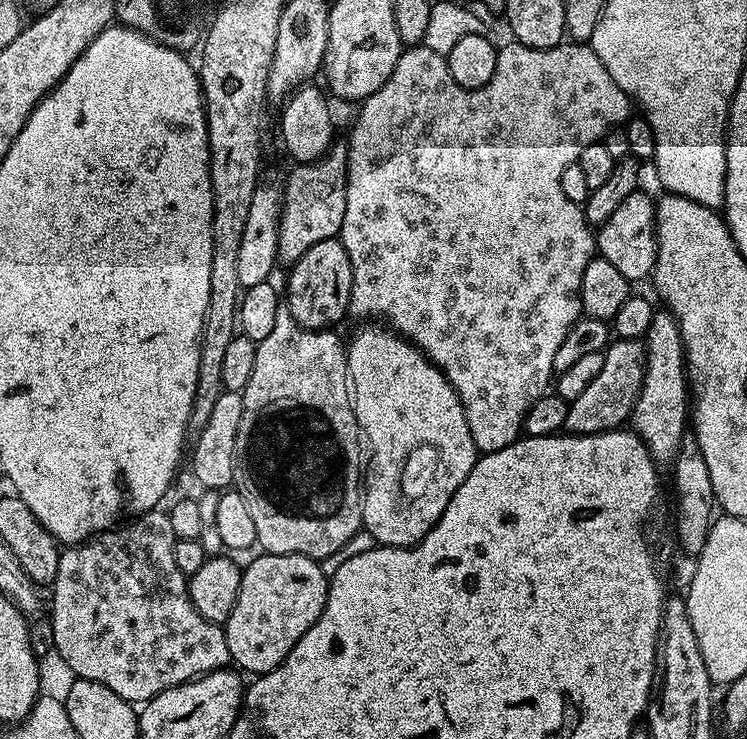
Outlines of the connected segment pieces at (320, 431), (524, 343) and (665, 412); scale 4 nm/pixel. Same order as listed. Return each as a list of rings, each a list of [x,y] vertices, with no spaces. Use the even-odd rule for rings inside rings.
[[[282,306],[278,310],[278,318],[274,322],[274,330],[270,330],[270,335],[258,341],[256,353],[254,354],[254,370],[250,374],[250,382],[246,382],[242,393],[244,405],[242,406],[242,422],[238,426],[238,442],[234,446],[234,478],[232,484],[235,491],[242,494],[242,498],[246,498],[246,506],[250,506],[250,515],[254,517],[254,530],[256,531],[256,544],[259,545],[265,553],[268,554],[302,554],[308,556],[312,560],[322,561],[330,554],[334,554],[334,550],[342,550],[342,546],[346,546],[346,542],[350,542],[350,538],[354,538],[354,534],[361,531],[364,522],[364,498],[362,495],[362,468],[360,472],[360,444],[362,448],[362,433],[360,423],[356,421],[356,410],[352,406],[352,392],[350,391],[350,381],[348,378],[348,353],[346,351],[345,341],[339,340],[332,330],[317,330],[314,328],[303,328],[301,324],[297,324],[296,319],[290,314],[287,306]],[[308,412],[312,412],[312,416],[316,420],[320,420],[320,425],[316,428],[316,436],[320,440],[325,440],[328,444],[336,444],[336,448],[340,451],[340,456],[344,461],[337,466],[336,472],[346,479],[341,484],[333,486],[329,492],[324,492],[324,468],[320,464],[308,464]],[[297,480],[300,484],[305,484],[308,489],[300,492],[296,496]],[[296,508],[300,512],[304,512],[307,508],[317,508],[320,512],[325,512],[328,516],[299,516]]]
[[[509,42],[497,51],[496,57],[498,66],[494,66],[494,78],[490,78],[486,86],[463,88],[450,78],[448,61],[442,54],[423,46],[408,46],[401,51],[394,74],[390,74],[384,85],[359,105],[360,113],[352,124],[352,133],[346,137],[346,218],[342,218],[338,237],[342,246],[346,246],[346,254],[350,254],[352,267],[348,316],[364,320],[360,322],[383,322],[391,326],[428,357],[428,361],[459,394],[466,410],[470,434],[480,454],[497,452],[520,439],[530,406],[546,395],[553,383],[554,353],[582,315],[582,274],[586,274],[586,266],[597,255],[596,238],[593,225],[584,217],[583,207],[570,202],[570,198],[562,194],[562,174],[566,166],[579,161],[586,146],[603,141],[611,128],[621,127],[630,116],[628,95],[621,90],[618,82],[614,82],[614,78],[610,78],[610,70],[602,66],[602,58],[594,54],[591,43],[561,42],[552,48],[531,48]]]
[[[657,310],[654,318],[650,318],[650,330],[642,337],[646,350],[646,378],[642,382],[642,390],[638,394],[638,402],[632,411],[630,421],[631,431],[639,436],[640,441],[648,447],[648,453],[652,455],[657,465],[668,466],[675,460],[680,443],[686,435],[686,421],[690,416],[690,381],[686,371],[684,358],[684,343],[682,334],[678,330],[676,320],[667,310]]]

